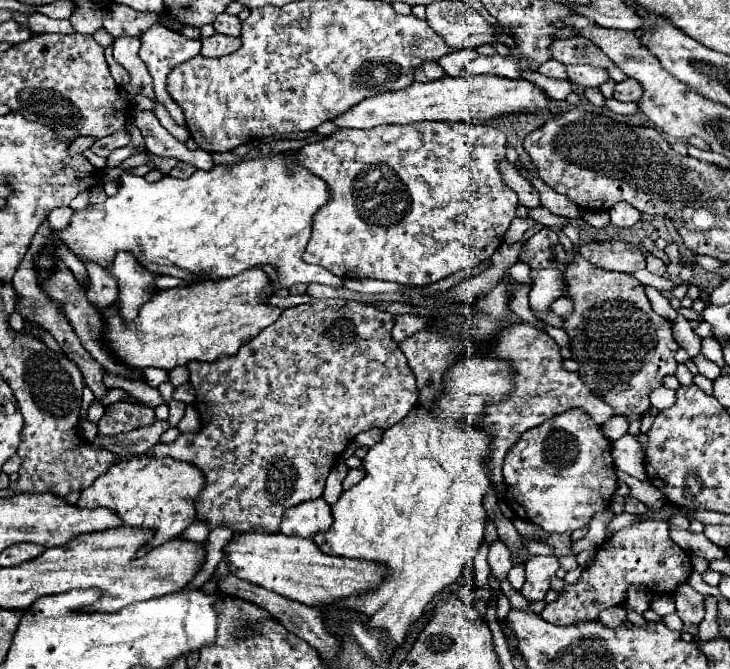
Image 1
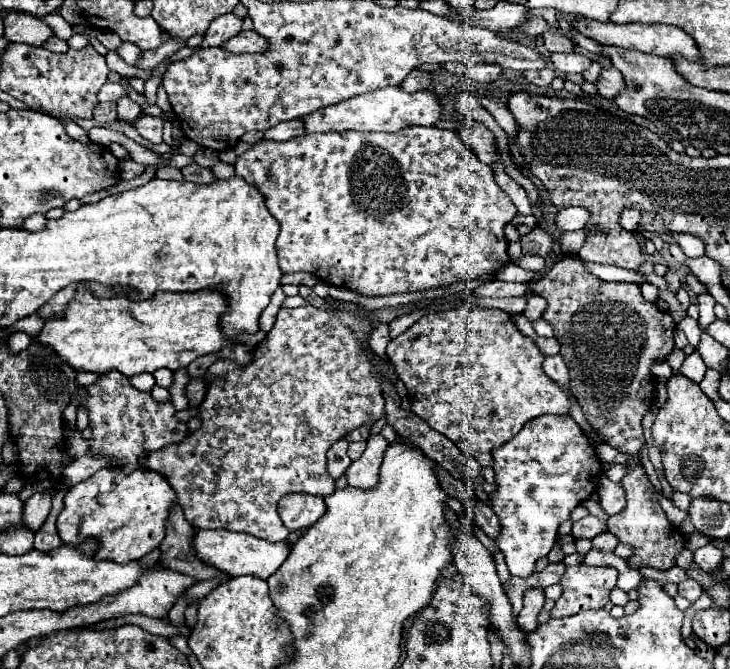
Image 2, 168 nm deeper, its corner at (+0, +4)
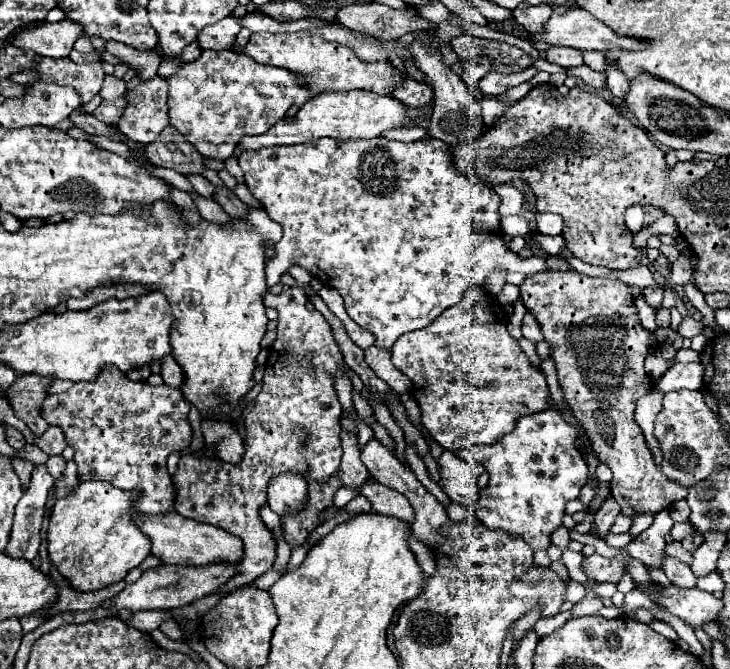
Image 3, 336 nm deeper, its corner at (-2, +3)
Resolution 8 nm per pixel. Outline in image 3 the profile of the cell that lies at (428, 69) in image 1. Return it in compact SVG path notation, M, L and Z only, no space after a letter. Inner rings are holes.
M405 78L403 82L397 84L393 96L409 108L419 108L419 106L425 106L433 98L433 90L431 90L431 86L421 84L413 78Z

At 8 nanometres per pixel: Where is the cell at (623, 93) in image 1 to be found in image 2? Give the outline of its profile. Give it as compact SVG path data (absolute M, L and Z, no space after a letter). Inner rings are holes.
M615 67L601 69L601 75L595 81L595 87L597 87L597 93L601 97L613 99L617 95L617 91L621 91L621 87L625 87L625 79L623 79L623 75Z

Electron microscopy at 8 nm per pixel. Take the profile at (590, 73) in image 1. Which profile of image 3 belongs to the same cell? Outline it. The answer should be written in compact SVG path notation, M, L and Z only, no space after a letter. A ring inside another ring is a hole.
M549 48L547 60L553 64L559 64L563 68L575 68L583 64L583 56L575 48Z

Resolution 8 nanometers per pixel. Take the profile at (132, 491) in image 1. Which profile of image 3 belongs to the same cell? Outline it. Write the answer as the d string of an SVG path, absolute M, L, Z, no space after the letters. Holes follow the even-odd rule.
M79 482L67 496L55 502L47 530L47 542L49 542L47 550L51 562L75 590L91 592L109 586L113 582L119 582L131 568L139 566L147 558L147 554L151 554L149 536L145 536L141 528L135 524L137 498L139 492L125 492L107 482Z

